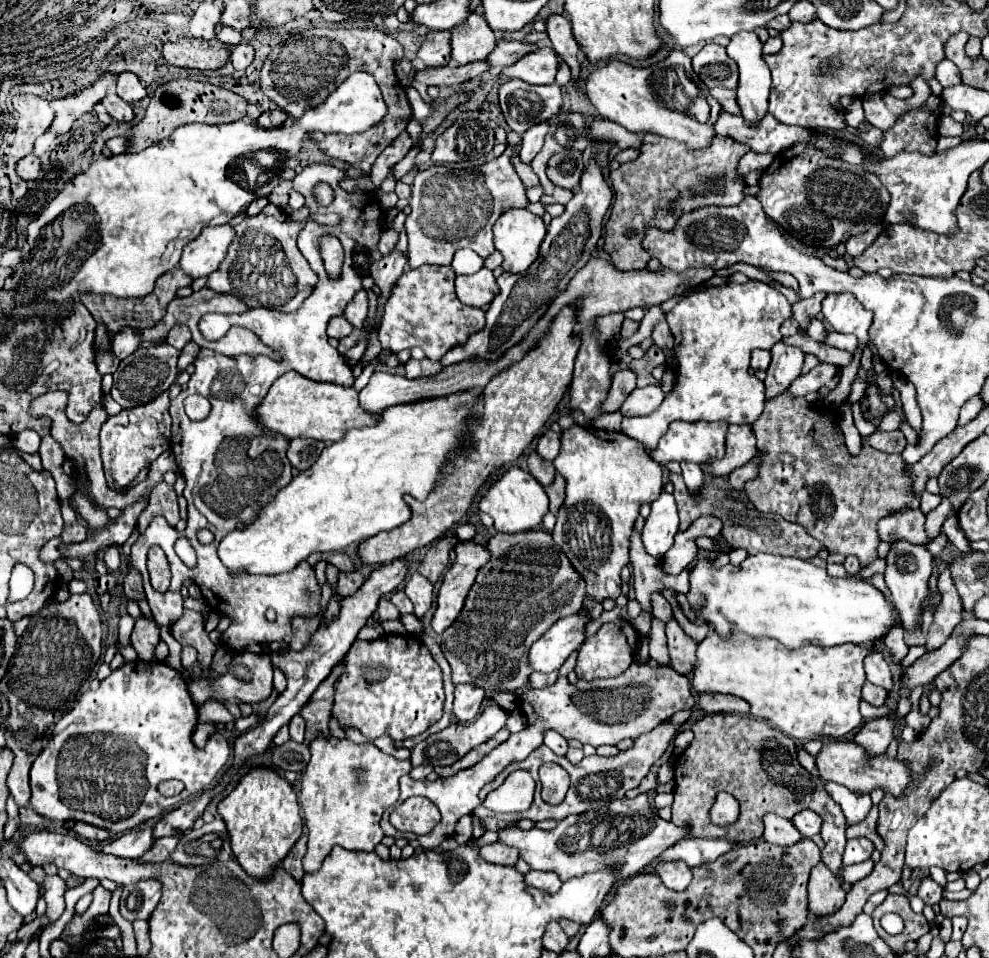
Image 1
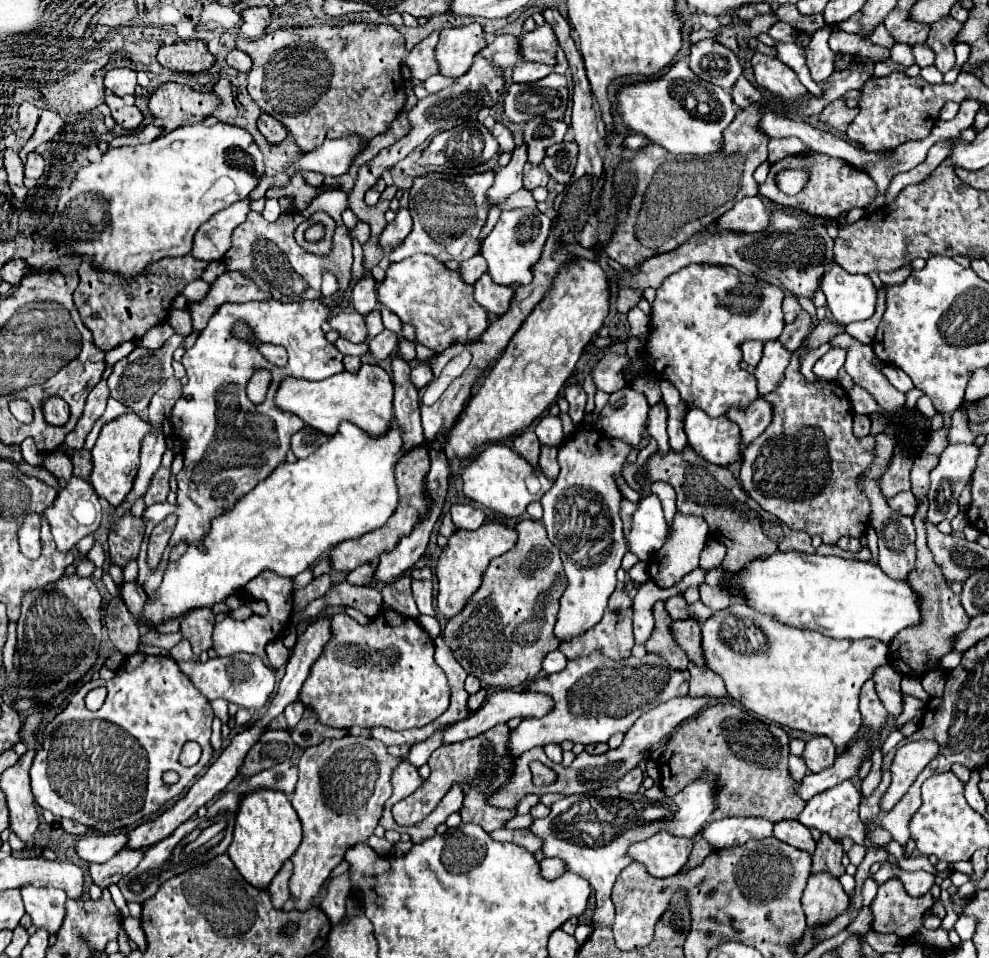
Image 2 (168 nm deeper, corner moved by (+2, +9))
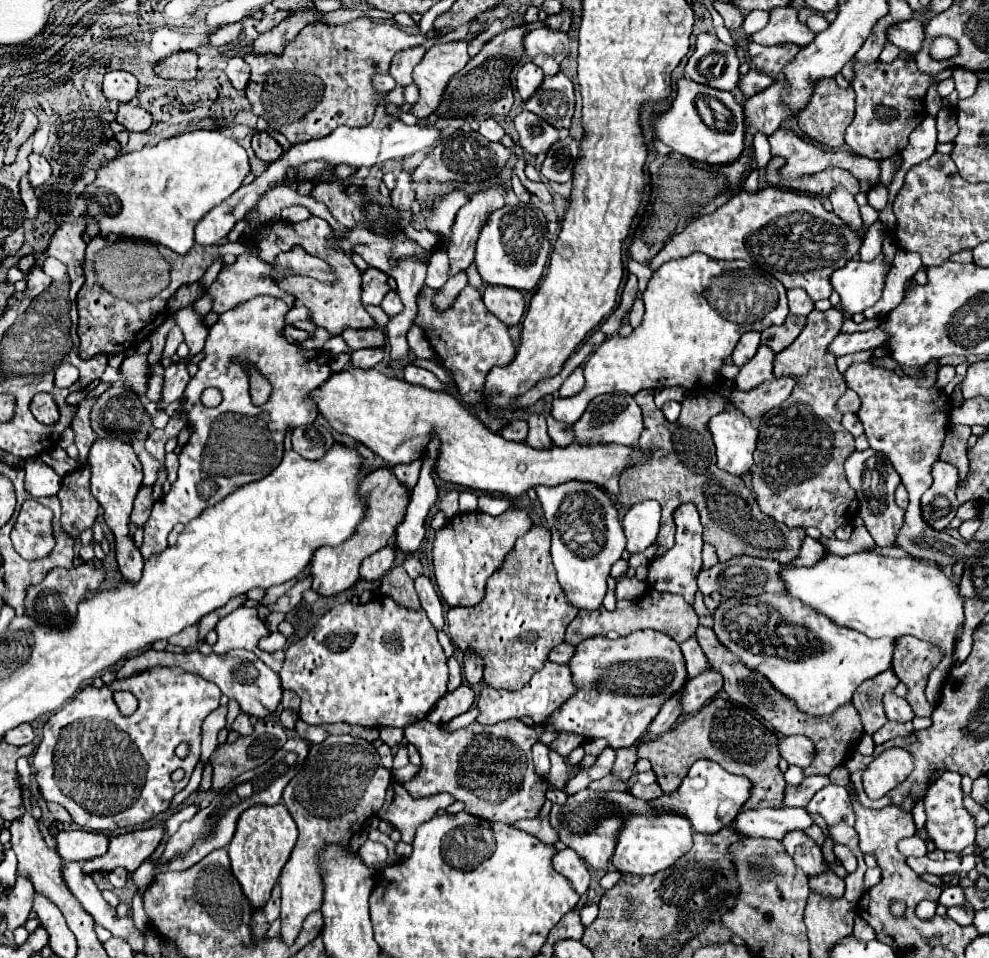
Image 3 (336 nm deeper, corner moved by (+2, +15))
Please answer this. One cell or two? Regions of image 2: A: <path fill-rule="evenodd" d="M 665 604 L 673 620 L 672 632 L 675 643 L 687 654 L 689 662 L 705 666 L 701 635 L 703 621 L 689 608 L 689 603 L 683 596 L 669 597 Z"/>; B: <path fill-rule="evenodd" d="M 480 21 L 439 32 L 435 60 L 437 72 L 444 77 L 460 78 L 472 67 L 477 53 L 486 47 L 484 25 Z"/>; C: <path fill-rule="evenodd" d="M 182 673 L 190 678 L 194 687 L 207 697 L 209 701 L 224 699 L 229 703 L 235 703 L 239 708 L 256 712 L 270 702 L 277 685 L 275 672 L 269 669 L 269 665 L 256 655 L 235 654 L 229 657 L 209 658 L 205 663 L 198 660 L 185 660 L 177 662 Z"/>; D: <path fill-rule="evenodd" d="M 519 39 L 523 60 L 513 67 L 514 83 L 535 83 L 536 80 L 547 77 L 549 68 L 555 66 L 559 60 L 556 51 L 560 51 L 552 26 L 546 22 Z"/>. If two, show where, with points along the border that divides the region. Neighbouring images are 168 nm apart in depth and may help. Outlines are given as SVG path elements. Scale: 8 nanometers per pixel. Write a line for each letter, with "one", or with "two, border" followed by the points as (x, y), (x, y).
A: two, border (673, 620), (692, 617), (700, 626)
B: one
C: one
D: two, border (523, 60), (541, 62), (549, 67)

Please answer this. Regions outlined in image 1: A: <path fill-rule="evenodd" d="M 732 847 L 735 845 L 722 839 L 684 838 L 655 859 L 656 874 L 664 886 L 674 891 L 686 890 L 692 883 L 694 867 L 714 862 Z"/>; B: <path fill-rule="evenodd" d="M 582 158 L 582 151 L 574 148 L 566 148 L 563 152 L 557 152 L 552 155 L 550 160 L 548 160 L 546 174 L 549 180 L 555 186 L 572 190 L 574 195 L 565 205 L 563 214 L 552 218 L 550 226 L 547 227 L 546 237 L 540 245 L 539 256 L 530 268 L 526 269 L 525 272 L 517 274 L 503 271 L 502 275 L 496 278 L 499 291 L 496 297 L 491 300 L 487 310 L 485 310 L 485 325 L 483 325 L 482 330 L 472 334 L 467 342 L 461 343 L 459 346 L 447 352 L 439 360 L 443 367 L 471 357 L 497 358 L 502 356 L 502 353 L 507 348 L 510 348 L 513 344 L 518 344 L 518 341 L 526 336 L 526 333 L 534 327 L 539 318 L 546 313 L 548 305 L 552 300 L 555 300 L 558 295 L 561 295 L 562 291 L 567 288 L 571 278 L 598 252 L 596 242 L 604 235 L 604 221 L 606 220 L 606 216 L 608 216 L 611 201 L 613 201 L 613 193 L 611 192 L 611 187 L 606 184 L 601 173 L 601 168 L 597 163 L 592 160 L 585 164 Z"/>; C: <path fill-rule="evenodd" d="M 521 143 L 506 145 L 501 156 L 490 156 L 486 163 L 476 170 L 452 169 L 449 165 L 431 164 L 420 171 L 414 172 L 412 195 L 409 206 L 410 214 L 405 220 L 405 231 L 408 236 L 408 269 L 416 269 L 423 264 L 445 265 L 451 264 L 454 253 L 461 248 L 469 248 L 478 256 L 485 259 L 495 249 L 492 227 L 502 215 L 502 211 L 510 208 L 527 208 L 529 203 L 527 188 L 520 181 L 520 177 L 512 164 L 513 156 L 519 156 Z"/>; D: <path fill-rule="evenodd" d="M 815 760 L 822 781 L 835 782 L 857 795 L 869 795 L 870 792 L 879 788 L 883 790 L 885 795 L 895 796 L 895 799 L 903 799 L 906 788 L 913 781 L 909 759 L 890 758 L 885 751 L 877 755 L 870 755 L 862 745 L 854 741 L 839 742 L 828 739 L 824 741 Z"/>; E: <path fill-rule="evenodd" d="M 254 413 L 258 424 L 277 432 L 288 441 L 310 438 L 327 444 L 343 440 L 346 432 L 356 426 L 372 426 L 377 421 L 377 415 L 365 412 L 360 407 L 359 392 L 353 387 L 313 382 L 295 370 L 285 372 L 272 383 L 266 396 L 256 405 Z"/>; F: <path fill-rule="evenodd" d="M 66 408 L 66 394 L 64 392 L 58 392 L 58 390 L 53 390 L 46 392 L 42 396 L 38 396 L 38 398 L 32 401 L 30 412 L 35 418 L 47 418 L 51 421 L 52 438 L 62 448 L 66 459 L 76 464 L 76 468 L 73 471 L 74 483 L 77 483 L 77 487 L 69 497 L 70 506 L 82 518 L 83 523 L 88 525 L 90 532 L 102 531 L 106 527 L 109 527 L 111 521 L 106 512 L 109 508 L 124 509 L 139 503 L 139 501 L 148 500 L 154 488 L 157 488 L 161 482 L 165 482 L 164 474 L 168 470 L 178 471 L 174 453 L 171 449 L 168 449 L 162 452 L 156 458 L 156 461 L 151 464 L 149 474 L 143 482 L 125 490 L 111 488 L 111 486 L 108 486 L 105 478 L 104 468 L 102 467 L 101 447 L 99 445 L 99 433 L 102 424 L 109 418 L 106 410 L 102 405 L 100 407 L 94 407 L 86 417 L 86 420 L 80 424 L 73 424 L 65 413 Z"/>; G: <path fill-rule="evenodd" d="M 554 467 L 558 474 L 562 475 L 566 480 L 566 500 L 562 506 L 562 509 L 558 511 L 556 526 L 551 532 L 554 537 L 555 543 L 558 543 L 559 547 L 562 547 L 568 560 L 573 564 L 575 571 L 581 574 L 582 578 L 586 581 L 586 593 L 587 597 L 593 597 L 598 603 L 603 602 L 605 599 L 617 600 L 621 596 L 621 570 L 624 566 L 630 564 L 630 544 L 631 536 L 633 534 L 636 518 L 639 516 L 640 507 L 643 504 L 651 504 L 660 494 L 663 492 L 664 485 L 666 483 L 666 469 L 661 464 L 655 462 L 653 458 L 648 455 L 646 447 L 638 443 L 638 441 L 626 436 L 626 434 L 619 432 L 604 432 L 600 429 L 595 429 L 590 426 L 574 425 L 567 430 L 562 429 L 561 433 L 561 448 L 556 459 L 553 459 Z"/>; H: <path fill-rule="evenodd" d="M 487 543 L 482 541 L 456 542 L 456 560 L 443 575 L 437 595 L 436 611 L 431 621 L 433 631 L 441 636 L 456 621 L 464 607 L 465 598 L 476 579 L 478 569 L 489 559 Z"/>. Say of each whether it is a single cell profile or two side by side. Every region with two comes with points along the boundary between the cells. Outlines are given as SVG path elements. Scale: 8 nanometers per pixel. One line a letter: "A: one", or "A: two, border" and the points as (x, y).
A: two, border (654, 863), (680, 860), (691, 869)
B: two, border (586, 164), (581, 173), (579, 184), (573, 191)
C: one
D: one
E: one
F: one
G: one
H: one

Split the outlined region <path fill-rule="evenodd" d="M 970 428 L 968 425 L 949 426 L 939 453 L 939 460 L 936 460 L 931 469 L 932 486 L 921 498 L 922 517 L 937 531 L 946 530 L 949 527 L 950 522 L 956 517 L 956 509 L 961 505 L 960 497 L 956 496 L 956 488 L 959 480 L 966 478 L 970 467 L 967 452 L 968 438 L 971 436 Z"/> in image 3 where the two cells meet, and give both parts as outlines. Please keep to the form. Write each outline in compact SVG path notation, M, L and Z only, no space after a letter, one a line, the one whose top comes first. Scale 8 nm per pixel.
M950 425L939 453L939 460L952 463L959 469L959 480L966 478L970 467L967 452L970 428L968 425Z
M936 460L931 469L932 486L922 495L921 513L928 525L937 531L946 530L956 517L960 497L956 496L959 469L943 460Z

